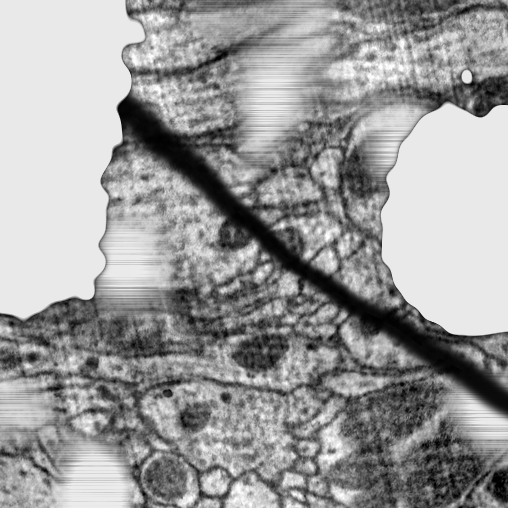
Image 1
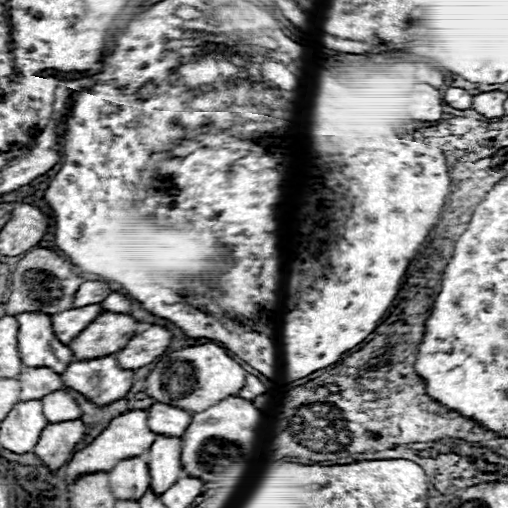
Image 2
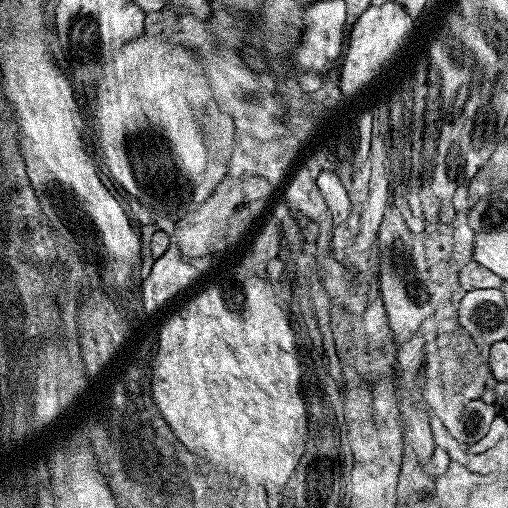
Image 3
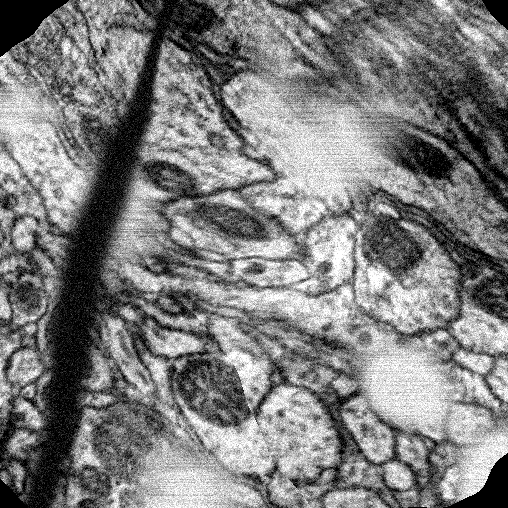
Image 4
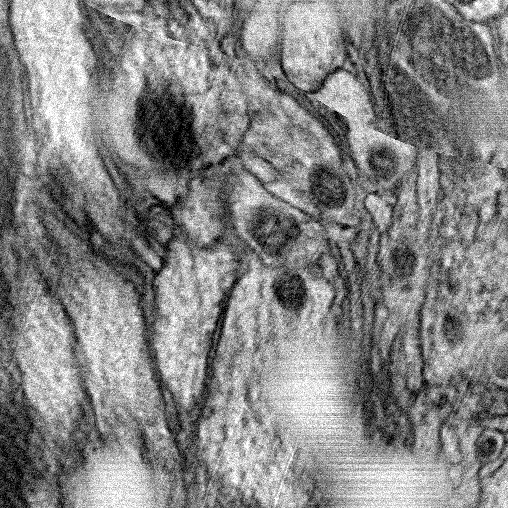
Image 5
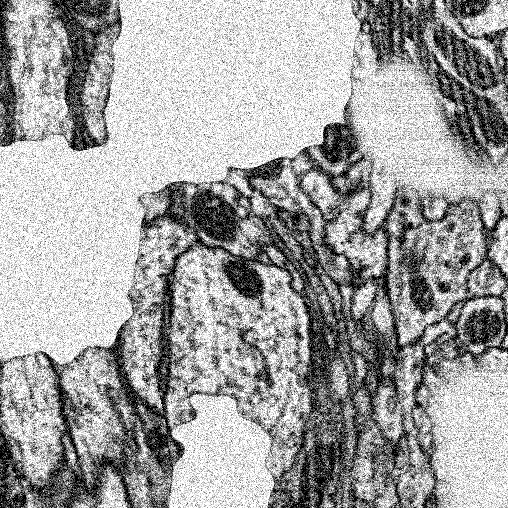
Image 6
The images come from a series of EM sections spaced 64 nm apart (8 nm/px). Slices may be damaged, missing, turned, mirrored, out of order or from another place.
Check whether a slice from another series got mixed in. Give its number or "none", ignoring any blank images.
2

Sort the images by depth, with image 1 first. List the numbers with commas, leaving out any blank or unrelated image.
1, 5, 6, 3, 4

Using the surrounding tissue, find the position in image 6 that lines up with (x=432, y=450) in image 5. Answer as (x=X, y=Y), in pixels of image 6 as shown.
(x=416, y=407)

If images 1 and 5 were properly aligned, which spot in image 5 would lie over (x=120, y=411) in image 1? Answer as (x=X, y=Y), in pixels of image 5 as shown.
(x=442, y=406)

